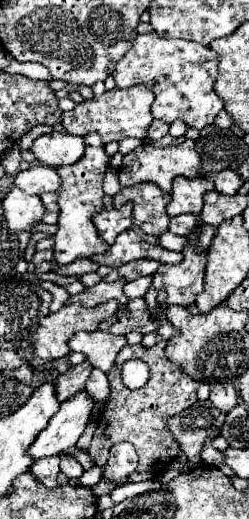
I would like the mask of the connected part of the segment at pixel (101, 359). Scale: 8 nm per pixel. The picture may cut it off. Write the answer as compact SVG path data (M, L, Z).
M101 330L95 332L77 332L69 340L69 348L75 352L83 352L87 356L87 362L91 362L93 368L99 368L103 372L109 372L113 366L117 352L127 344L125 336L107 334Z

